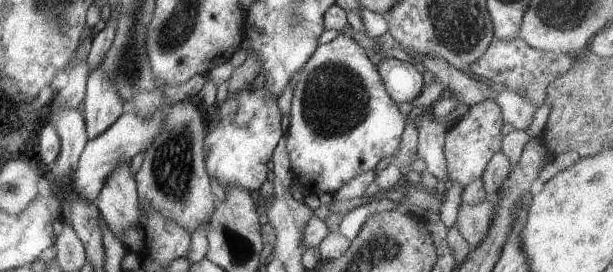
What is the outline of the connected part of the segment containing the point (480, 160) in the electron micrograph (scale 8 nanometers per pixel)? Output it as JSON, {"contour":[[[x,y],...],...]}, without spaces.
{"contour":[[[488,99],[472,105],[454,126],[447,130],[444,154],[447,160],[447,177],[452,184],[462,188],[475,180],[482,179],[486,167],[495,154],[501,152],[503,143],[502,125],[505,123],[501,108],[495,100]]]}

